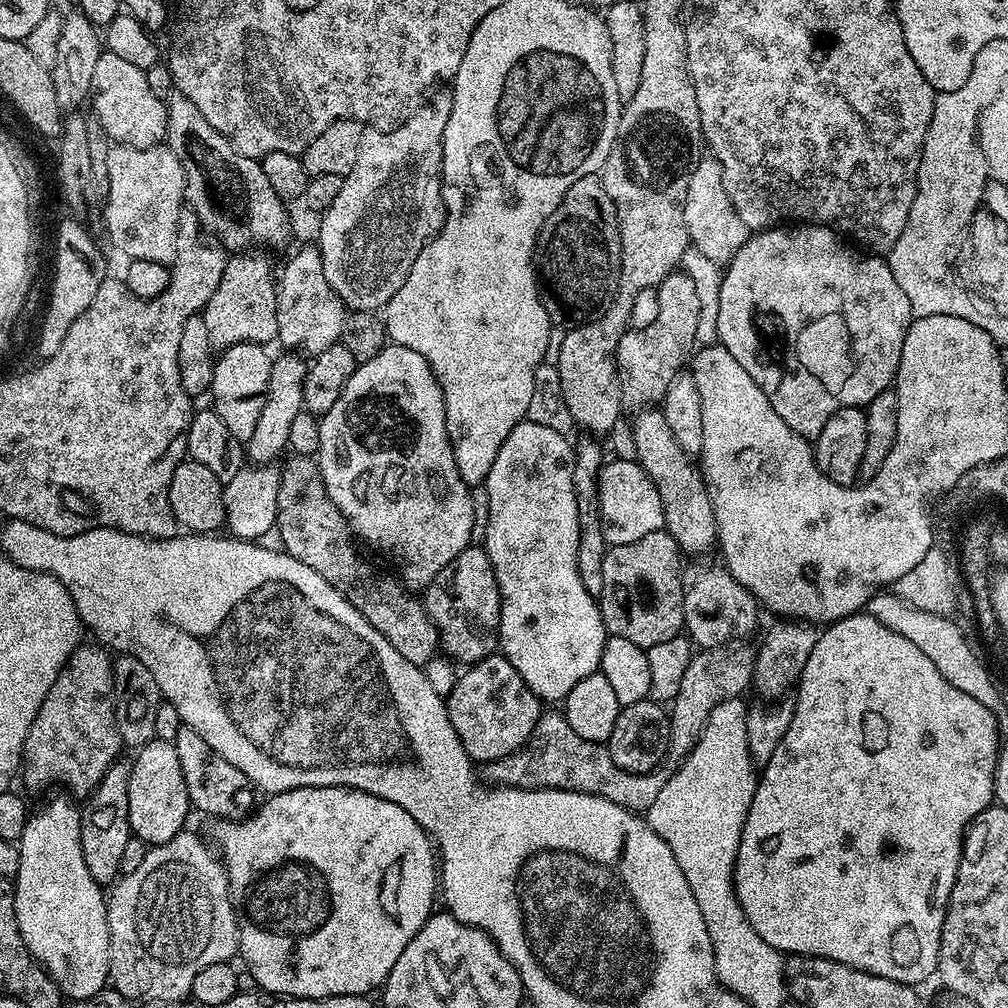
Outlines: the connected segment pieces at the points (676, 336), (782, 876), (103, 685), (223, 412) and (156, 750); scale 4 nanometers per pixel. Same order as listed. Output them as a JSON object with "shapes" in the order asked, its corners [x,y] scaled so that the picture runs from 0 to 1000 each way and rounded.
{"shapes":[[[[669,269],[658,278],[651,291],[653,312],[649,319],[636,325],[624,324],[617,331],[611,348],[611,366],[620,402],[628,401],[631,407],[654,402],[661,387],[665,387],[665,379],[676,372],[678,365],[675,364],[686,358],[692,345],[692,284],[688,284],[688,276],[685,276],[682,269]]],[[[860,609],[840,611],[820,620],[813,628],[808,645],[789,680],[789,687],[787,715],[768,744],[768,752],[757,759],[750,776],[750,787],[740,808],[728,870],[732,895],[744,919],[748,919],[750,926],[776,946],[783,949],[814,948],[865,968],[913,978],[916,972],[924,968],[926,971],[930,963],[933,921],[937,918],[937,908],[946,883],[956,826],[964,813],[982,801],[986,794],[986,768],[994,737],[988,709],[968,692],[941,682],[939,676],[934,674],[929,660],[917,652],[906,637],[894,634],[871,613]]],[[[80,638],[71,647],[30,720],[22,747],[22,770],[24,766],[28,782],[61,778],[72,791],[83,792],[94,784],[109,759],[120,753],[121,739],[110,691],[113,655],[98,638],[90,638]]],[[[233,341],[221,346],[212,357],[212,375],[208,386],[209,404],[224,419],[228,431],[244,438],[252,431],[252,422],[260,411],[260,399],[268,379],[271,354],[260,341]]],[[[153,733],[148,738],[134,747],[135,754],[130,755],[131,767],[129,768],[129,792],[127,793],[127,814],[131,820],[132,830],[143,834],[148,839],[164,837],[169,831],[184,824],[188,807],[187,785],[185,776],[181,772],[181,760],[177,756],[177,744],[173,744],[171,735]]]]}

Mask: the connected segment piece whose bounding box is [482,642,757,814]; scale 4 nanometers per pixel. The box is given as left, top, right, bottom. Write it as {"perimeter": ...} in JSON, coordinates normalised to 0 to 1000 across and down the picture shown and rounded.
{"perimeter":[[[727,637],[699,643],[688,650],[685,661],[681,661],[681,669],[677,672],[677,681],[665,698],[667,727],[663,733],[663,749],[656,758],[649,760],[649,764],[617,764],[599,738],[590,738],[577,732],[577,728],[572,728],[569,720],[562,716],[559,705],[552,704],[541,705],[537,709],[528,731],[519,742],[496,754],[483,755],[478,762],[479,773],[489,779],[505,782],[553,782],[596,790],[626,806],[642,807],[649,792],[653,792],[657,780],[665,776],[667,769],[675,762],[675,757],[688,744],[706,705],[716,696],[737,691],[737,687],[747,682],[750,646],[742,637]]]}

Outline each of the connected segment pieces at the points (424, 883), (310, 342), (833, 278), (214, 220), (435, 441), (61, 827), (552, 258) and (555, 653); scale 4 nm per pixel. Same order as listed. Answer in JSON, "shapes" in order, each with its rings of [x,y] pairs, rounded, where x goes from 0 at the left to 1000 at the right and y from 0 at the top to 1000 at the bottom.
{"shapes":[[[[315,780],[314,782],[293,782],[292,784],[284,784],[283,786],[275,786],[267,789],[266,794],[251,810],[246,810],[243,813],[234,813],[235,812],[218,812],[213,814],[214,817],[210,821],[210,829],[214,832],[213,840],[216,842],[217,848],[222,854],[222,862],[226,868],[226,886],[230,889],[230,902],[234,904],[234,918],[238,924],[238,939],[237,947],[242,947],[242,956],[246,959],[248,967],[254,971],[253,979],[255,981],[271,984],[274,988],[295,988],[296,990],[323,990],[324,988],[365,988],[374,980],[387,966],[387,962],[391,962],[391,954],[395,954],[395,949],[399,947],[399,942],[403,942],[403,938],[407,938],[407,931],[411,931],[411,927],[415,927],[415,923],[419,923],[419,919],[430,908],[431,900],[429,896],[435,893],[435,849],[431,844],[429,830],[421,824],[421,820],[411,812],[407,812],[407,808],[403,808],[403,804],[399,804],[399,800],[391,800],[391,796],[383,796],[383,792],[375,792],[371,788],[363,788],[354,782],[340,782],[339,780]]],[[[316,245],[296,247],[283,260],[282,271],[279,274],[277,271],[276,274],[274,314],[277,340],[280,339],[286,344],[283,346],[306,349],[307,354],[314,353],[319,347],[323,347],[323,343],[336,338],[342,313],[341,301],[329,287],[327,280],[323,280]]],[[[794,220],[789,224],[771,224],[747,229],[742,239],[726,253],[717,267],[718,279],[712,292],[713,340],[717,341],[720,347],[724,347],[728,355],[732,355],[732,363],[736,363],[736,367],[740,367],[740,371],[744,371],[744,375],[752,379],[756,391],[764,395],[764,403],[768,403],[772,415],[776,415],[776,419],[780,419],[784,427],[788,427],[803,438],[809,438],[810,433],[815,431],[815,423],[819,423],[819,419],[831,407],[860,403],[864,397],[871,395],[871,391],[882,388],[886,384],[895,355],[895,339],[907,316],[903,308],[903,296],[899,296],[895,284],[891,284],[891,279],[887,276],[887,268],[883,268],[880,257],[869,252],[852,254],[848,250],[850,249],[848,245],[840,246],[836,240],[838,241],[834,231],[828,226],[801,220]]],[[[172,94],[171,98],[166,100],[166,105],[165,146],[175,154],[177,161],[181,161],[183,197],[186,205],[196,216],[199,227],[207,235],[221,242],[230,252],[237,252],[243,248],[262,248],[265,247],[265,242],[270,246],[280,245],[290,230],[290,222],[286,219],[287,203],[278,198],[276,192],[272,192],[264,173],[260,173],[257,159],[250,159],[244,153],[232,149],[232,145],[224,136],[216,133],[216,129],[212,129],[212,125],[208,125],[208,121],[200,117],[196,105],[192,105],[192,101],[188,101],[183,95]]],[[[382,340],[371,355],[353,362],[351,371],[339,383],[335,399],[316,418],[315,459],[323,490],[327,490],[331,502],[335,502],[345,523],[358,537],[361,535],[389,552],[397,552],[401,582],[410,589],[420,588],[434,569],[469,539],[468,527],[472,524],[469,485],[454,470],[442,427],[440,392],[429,364],[415,347]]],[[[66,789],[63,790],[56,790],[53,794],[46,795],[37,806],[35,803],[29,809],[26,823],[19,831],[20,858],[14,870],[16,914],[22,927],[22,935],[32,951],[51,968],[67,992],[80,992],[97,986],[109,972],[107,898],[104,882],[97,875],[93,875],[93,871],[89,871],[89,863],[85,863],[85,855],[81,851],[80,803],[74,802],[70,798],[72,795]]],[[[594,174],[573,177],[558,196],[554,208],[538,224],[530,251],[536,296],[549,322],[570,323],[591,316],[611,294],[615,279],[615,226],[611,223],[609,200],[601,192]]],[[[523,415],[517,417],[498,438],[498,446],[494,446],[494,454],[490,454],[490,462],[486,462],[484,475],[478,481],[484,491],[484,521],[478,543],[490,562],[496,586],[494,643],[506,661],[518,669],[518,677],[540,696],[559,695],[577,673],[594,664],[601,634],[592,592],[582,587],[574,572],[573,501],[566,477],[571,450],[565,437],[543,423],[532,422]]]]}

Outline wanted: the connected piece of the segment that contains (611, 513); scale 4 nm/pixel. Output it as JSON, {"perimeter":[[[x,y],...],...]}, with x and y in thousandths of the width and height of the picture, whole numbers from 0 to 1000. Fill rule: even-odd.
{"perimeter":[[[630,455],[607,456],[598,461],[593,473],[593,500],[596,502],[597,530],[604,541],[633,538],[641,530],[649,530],[659,524],[657,494],[653,494],[653,482],[641,470]]]}

